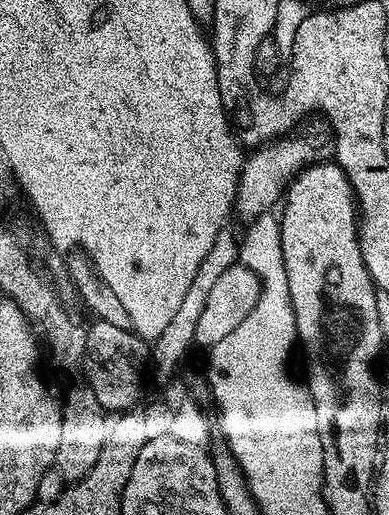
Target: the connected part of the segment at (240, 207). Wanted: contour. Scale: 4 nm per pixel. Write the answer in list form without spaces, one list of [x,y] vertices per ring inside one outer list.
[[[327,129],[308,130],[305,134],[293,133],[291,136],[281,136],[269,141],[263,146],[257,146],[245,157],[244,166],[240,170],[240,179],[236,189],[235,213],[244,218],[255,220],[262,214],[269,213],[272,205],[283,199],[292,179],[308,166],[318,162],[329,161],[333,157],[334,142]]]

